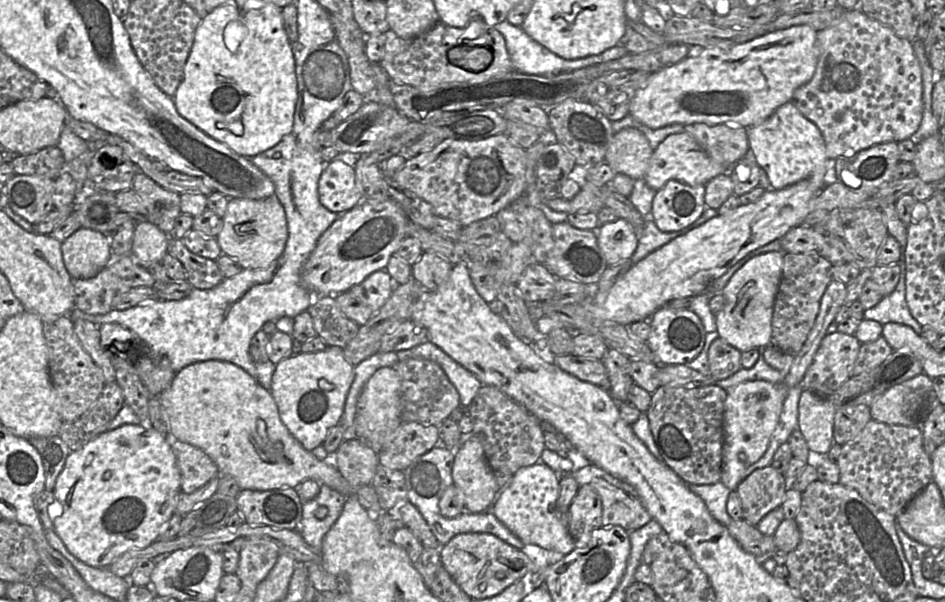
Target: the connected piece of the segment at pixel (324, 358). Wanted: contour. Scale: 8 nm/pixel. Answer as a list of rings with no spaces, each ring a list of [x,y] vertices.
[[[327,346],[320,352],[292,355],[276,364],[270,393],[276,402],[281,421],[304,449],[312,451],[322,445],[329,428],[338,425],[354,377],[354,366],[346,360],[343,348],[337,346]]]

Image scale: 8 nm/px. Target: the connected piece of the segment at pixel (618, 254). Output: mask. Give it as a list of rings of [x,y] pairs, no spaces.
[[[617,219],[596,230],[598,247],[608,266],[617,265],[632,257],[638,246],[634,227]]]

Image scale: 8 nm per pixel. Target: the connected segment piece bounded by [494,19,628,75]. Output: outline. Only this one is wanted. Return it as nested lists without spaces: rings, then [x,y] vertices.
[[[506,19],[500,23],[497,23],[494,27],[503,35],[505,39],[506,48],[514,69],[524,74],[550,75],[565,71],[572,71],[592,64],[614,60],[628,53],[623,45],[616,45],[606,49],[600,54],[578,59],[565,59],[535,41],[521,28],[521,26],[515,26]]]

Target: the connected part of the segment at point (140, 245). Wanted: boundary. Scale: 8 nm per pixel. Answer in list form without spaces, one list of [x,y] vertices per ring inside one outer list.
[[[136,222],[131,256],[144,268],[162,262],[167,251],[168,234],[149,222]]]

